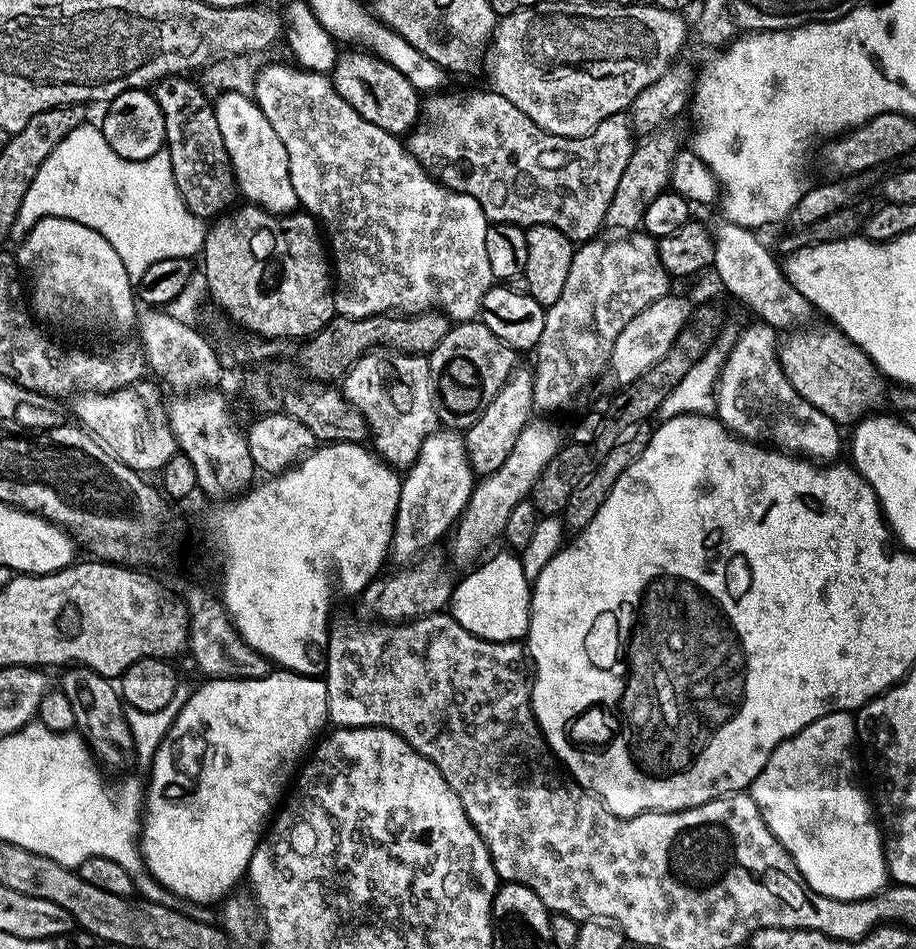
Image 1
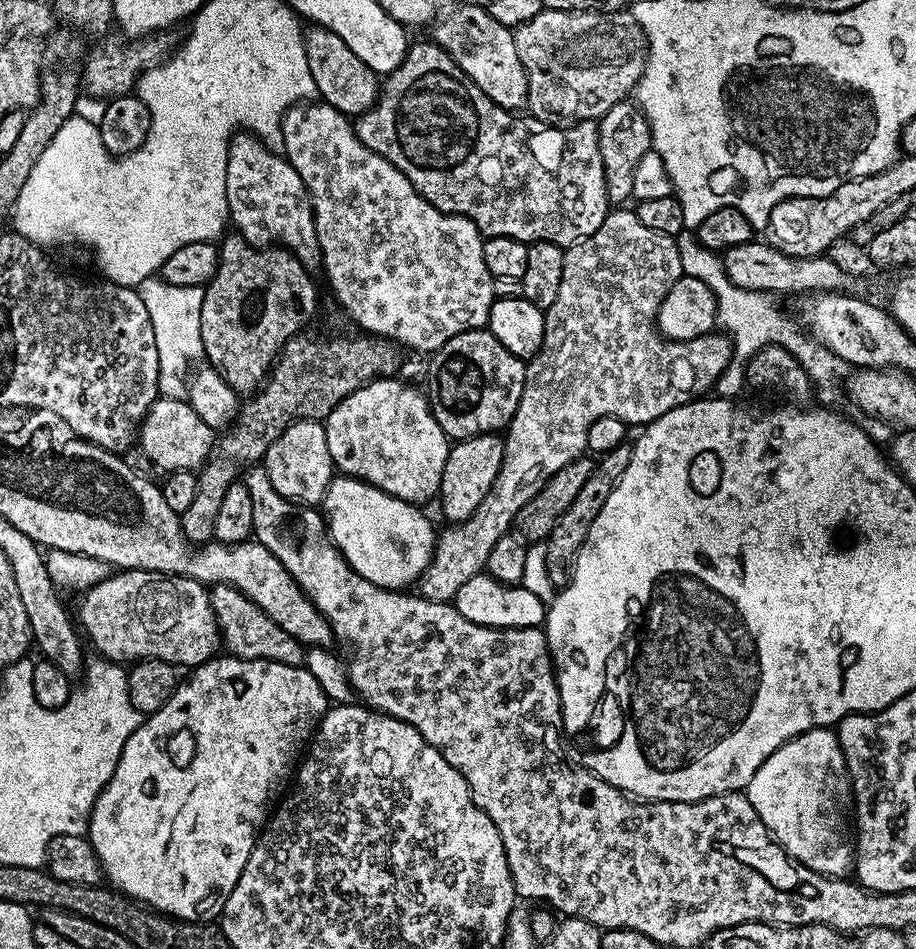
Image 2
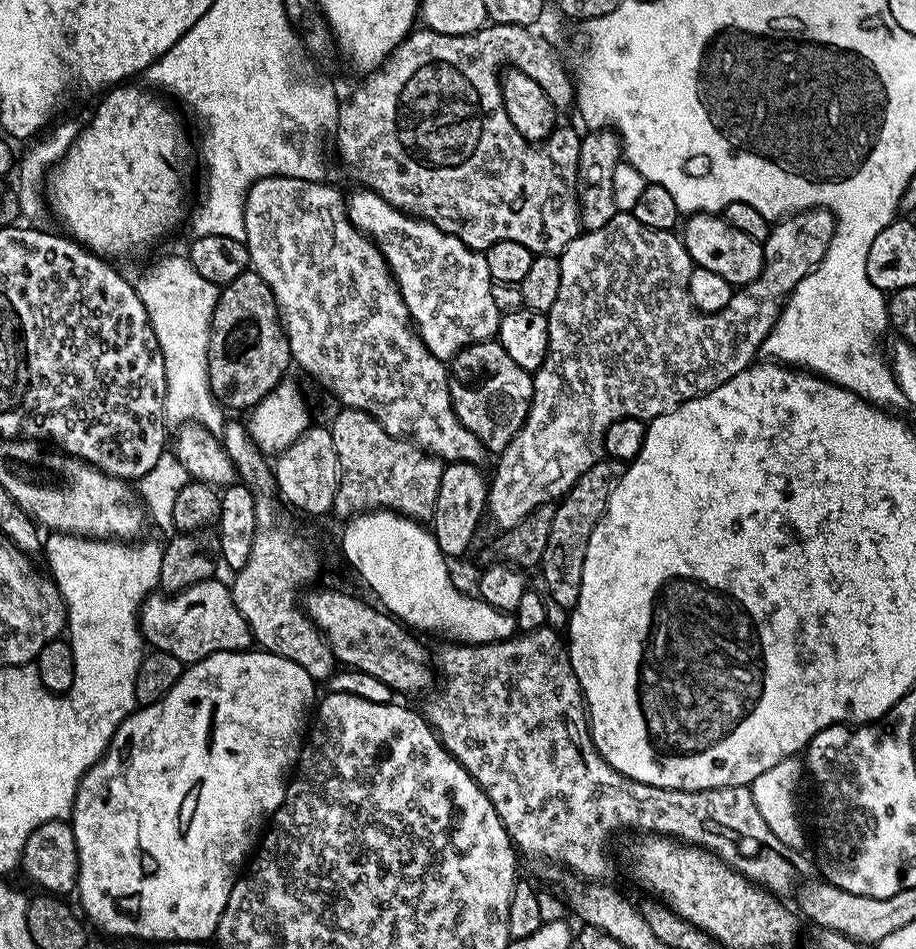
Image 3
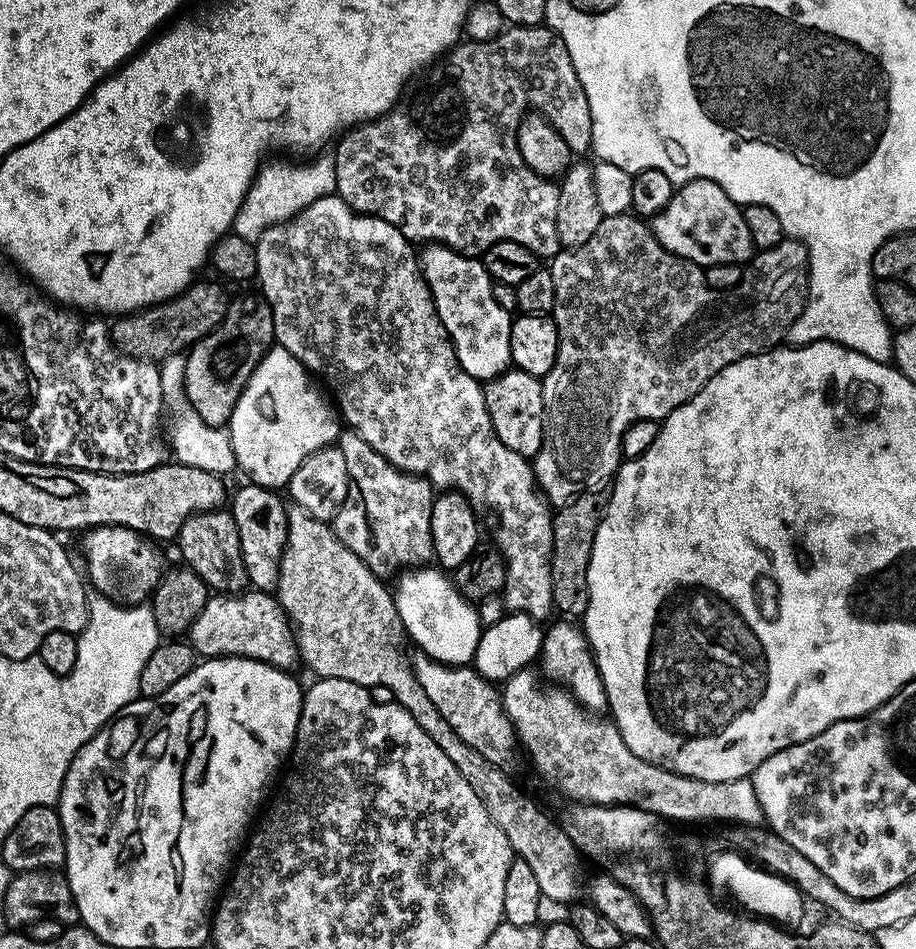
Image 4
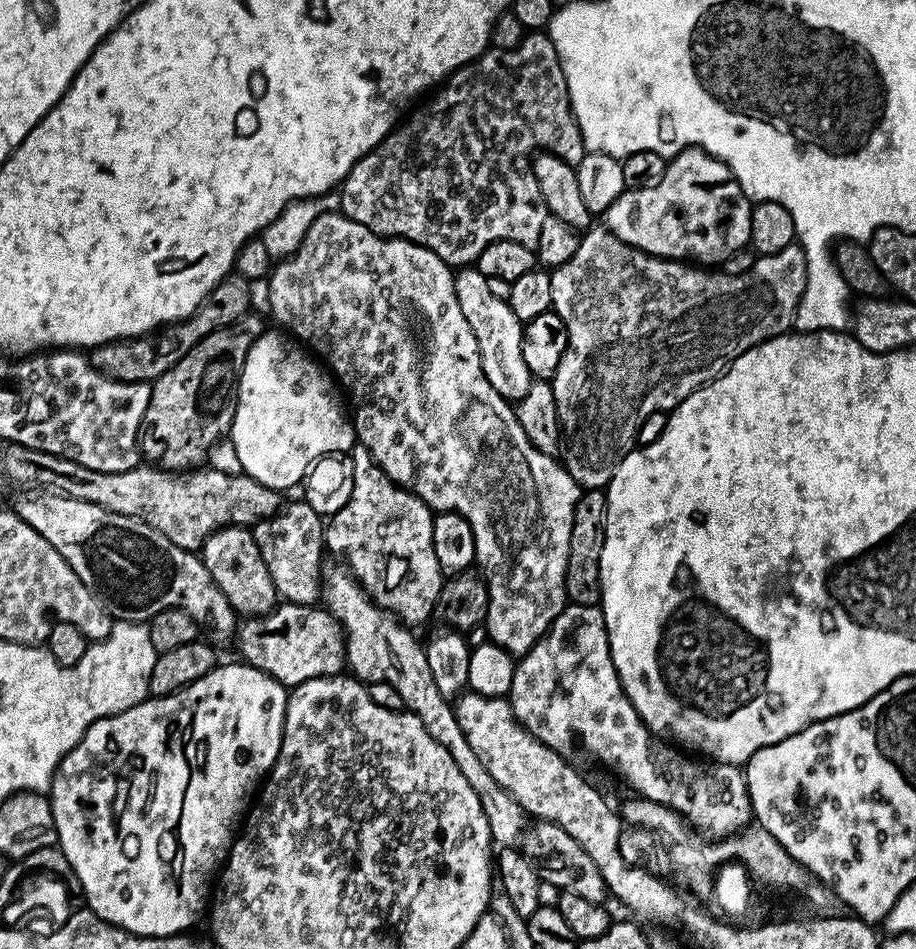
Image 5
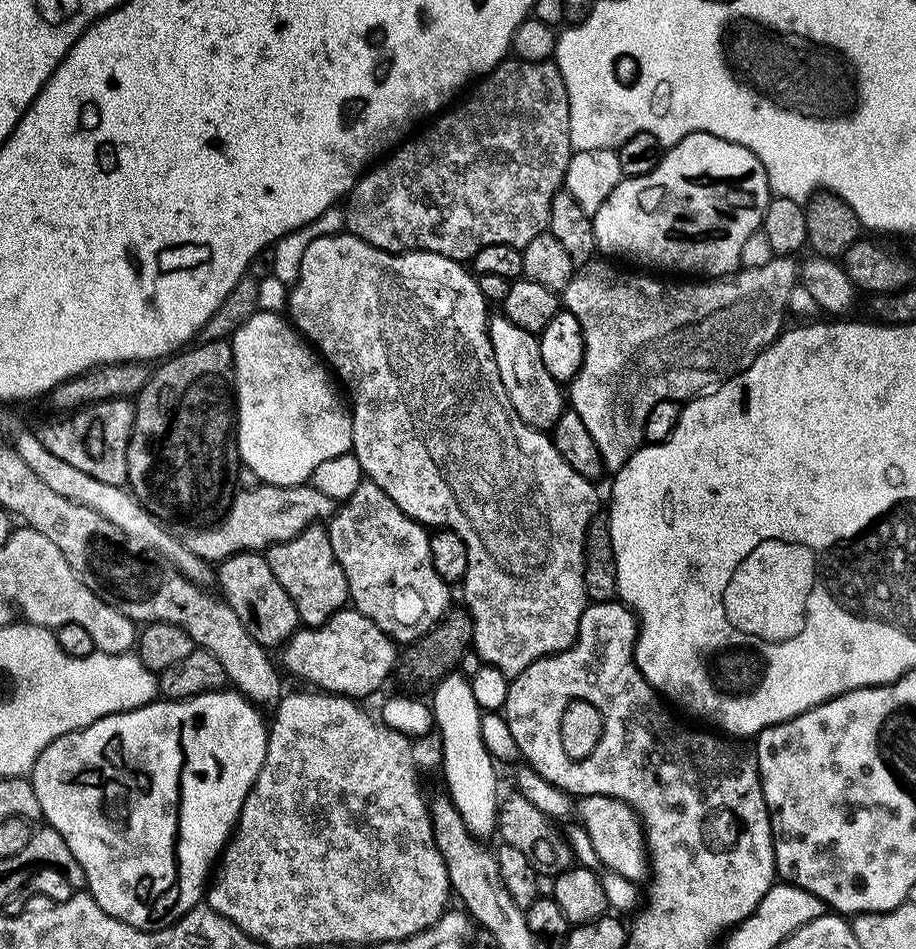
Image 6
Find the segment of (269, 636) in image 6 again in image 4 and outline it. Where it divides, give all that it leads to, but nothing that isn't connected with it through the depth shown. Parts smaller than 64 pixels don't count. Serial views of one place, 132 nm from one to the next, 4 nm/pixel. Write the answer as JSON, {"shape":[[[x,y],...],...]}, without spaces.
{"shape":[[[231,511],[198,512],[182,522],[178,537],[183,563],[195,570],[216,594],[239,594],[249,587],[246,562],[242,562],[242,546],[238,542],[238,526]]]}

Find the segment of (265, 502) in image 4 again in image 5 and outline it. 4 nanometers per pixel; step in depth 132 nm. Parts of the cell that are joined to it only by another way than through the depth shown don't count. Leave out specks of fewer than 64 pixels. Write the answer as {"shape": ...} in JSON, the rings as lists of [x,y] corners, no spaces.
{"shape":[[[296,498],[293,504],[285,503],[275,516],[267,516],[258,521],[252,528],[254,542],[258,542],[258,554],[262,554],[262,562],[266,562],[266,570],[270,570],[270,578],[274,582],[277,593],[289,604],[315,605],[322,596],[322,563],[320,551],[325,551],[325,521],[314,510],[314,506]]]}

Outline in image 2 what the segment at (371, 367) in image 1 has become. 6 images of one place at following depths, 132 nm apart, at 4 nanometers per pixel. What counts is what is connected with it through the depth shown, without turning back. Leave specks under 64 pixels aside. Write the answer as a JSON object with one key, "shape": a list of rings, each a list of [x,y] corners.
{"shape":[[[400,378],[375,379],[362,385],[354,390],[353,393],[342,402],[338,402],[338,406],[334,406],[334,410],[323,421],[326,430],[326,446],[330,446],[330,458],[337,473],[345,476],[354,476],[357,480],[364,480],[368,484],[374,485],[378,490],[382,490],[386,494],[390,494],[399,500],[405,500],[407,504],[424,506],[427,500],[435,501],[440,495],[440,483],[442,482],[442,470],[446,466],[446,458],[450,441],[448,436],[442,430],[442,426],[438,426],[438,422],[434,418],[434,414],[430,410],[427,395],[422,394],[412,384],[403,384]]]}

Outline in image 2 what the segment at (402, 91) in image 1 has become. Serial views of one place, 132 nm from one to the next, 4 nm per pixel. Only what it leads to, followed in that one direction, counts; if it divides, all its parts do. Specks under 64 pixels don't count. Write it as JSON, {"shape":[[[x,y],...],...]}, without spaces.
{"shape":[[[311,25],[304,32],[304,49],[317,93],[325,103],[347,116],[359,116],[376,103],[380,89],[377,73],[370,70],[338,34],[320,25]]]}

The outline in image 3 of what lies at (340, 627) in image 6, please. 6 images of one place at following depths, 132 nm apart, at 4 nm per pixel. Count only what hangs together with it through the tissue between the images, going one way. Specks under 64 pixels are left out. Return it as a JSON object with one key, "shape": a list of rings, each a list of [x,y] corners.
{"shape":[[[220,578],[203,580],[175,595],[153,591],[141,604],[139,618],[145,641],[157,652],[174,654],[185,666],[219,652],[242,652],[254,644],[246,618],[232,601],[229,585]]]}

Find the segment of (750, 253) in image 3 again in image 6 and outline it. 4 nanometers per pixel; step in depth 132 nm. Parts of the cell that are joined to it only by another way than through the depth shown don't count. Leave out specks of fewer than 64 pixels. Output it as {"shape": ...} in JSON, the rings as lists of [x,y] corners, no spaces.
{"shape":[[[691,132],[689,136],[683,136],[679,142],[671,145],[665,151],[664,157],[660,159],[660,164],[654,170],[650,170],[650,174],[621,179],[620,185],[606,198],[606,202],[602,202],[602,206],[592,217],[596,247],[601,253],[609,252],[609,254],[604,253],[609,257],[625,256],[626,259],[633,260],[636,264],[645,264],[648,267],[645,269],[648,270],[665,268],[668,272],[689,272],[692,275],[689,277],[692,278],[723,278],[732,275],[740,268],[742,246],[745,244],[746,238],[750,238],[750,234],[761,231],[769,199],[768,175],[762,162],[758,162],[758,158],[753,152],[746,150],[746,146],[738,146],[734,142],[711,136],[705,132]]]}

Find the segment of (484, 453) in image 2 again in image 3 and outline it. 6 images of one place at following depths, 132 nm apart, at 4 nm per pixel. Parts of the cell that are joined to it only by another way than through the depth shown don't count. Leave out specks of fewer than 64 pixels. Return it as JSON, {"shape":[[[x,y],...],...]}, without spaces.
{"shape":[[[448,462],[444,464],[442,486],[438,486],[438,498],[430,521],[430,531],[438,542],[441,552],[449,558],[460,556],[472,544],[480,519],[485,519],[488,506],[489,477],[479,464]]]}

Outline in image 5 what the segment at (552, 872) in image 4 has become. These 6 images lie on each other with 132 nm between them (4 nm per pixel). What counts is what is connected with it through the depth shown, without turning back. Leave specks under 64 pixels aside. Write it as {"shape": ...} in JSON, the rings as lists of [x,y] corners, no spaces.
{"shape":[[[347,567],[323,569],[322,604],[344,629],[344,655],[351,675],[365,685],[389,684],[394,686],[394,690],[398,690],[401,705],[419,718],[422,726],[426,726],[430,738],[438,742],[438,746],[446,746],[450,758],[454,758],[458,770],[462,770],[462,778],[466,778],[474,794],[478,794],[478,802],[482,802],[486,822],[490,822],[493,841],[506,848],[517,847],[524,835],[526,814],[522,806],[518,806],[518,802],[514,802],[514,798],[510,798],[510,794],[502,790],[498,782],[494,782],[490,770],[482,766],[478,754],[474,754],[470,742],[466,742],[466,734],[462,734],[462,726],[458,726],[455,707],[450,703],[449,697],[438,690],[434,674],[430,674],[430,662],[426,662],[424,653],[425,645],[419,644],[408,633],[411,631],[391,612],[379,608]]]}

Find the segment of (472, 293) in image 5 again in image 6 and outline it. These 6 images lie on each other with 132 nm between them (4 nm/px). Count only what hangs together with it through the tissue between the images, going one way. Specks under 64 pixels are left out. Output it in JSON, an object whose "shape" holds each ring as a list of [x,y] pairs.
{"shape":[[[492,314],[488,318],[488,337],[494,350],[494,362],[498,362],[498,374],[506,394],[522,422],[532,428],[548,430],[555,425],[556,419],[566,411],[566,392],[561,381],[550,378],[550,370],[542,362],[542,350],[537,333],[514,326],[502,314]]]}

